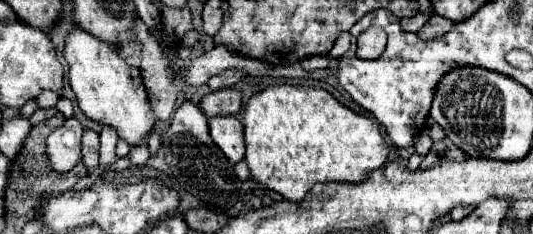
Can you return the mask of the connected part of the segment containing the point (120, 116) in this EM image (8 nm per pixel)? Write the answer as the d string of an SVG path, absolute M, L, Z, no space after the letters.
M75 26L65 38L63 56L69 64L69 84L77 96L77 104L85 116L109 124L117 130L119 138L127 144L139 144L139 140L149 134L155 124L155 114L149 106L149 98L141 80L139 70L121 60L109 42L93 38L81 26Z

